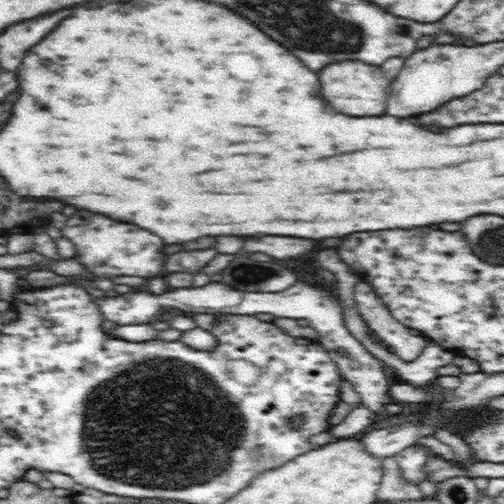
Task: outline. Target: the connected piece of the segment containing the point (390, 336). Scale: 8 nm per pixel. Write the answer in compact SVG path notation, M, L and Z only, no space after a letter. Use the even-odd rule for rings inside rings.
M362 280L354 284L354 305L370 330L374 330L384 344L389 344L400 360L412 362L420 356L427 339L423 335L410 335L409 329L389 315L372 287Z

